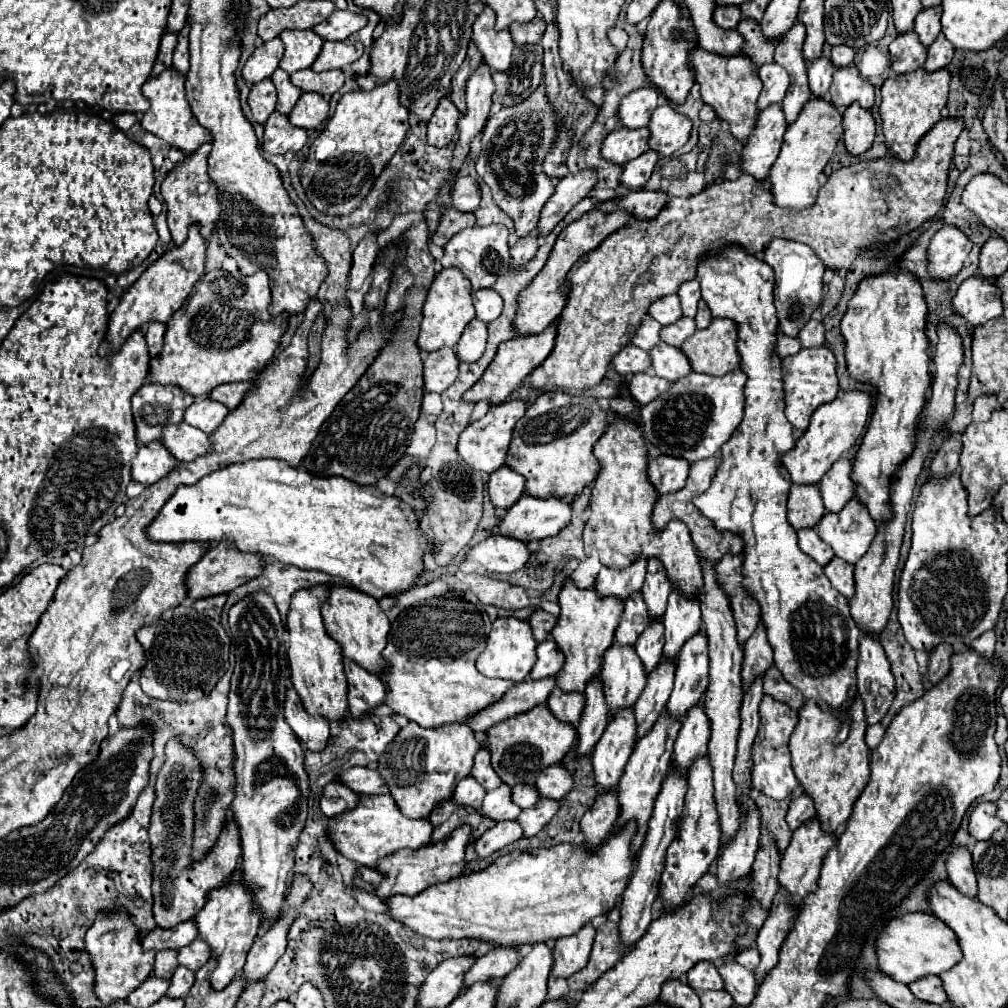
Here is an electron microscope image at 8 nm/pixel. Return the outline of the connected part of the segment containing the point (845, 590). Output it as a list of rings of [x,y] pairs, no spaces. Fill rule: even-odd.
[[[833,557],[831,563],[825,567],[825,575],[829,583],[845,597],[851,599],[855,593],[855,579],[853,579],[853,565],[845,563],[843,559]]]

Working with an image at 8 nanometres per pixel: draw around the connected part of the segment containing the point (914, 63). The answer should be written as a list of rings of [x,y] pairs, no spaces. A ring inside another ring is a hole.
[[[915,31],[897,35],[897,39],[889,45],[889,53],[891,53],[891,71],[895,75],[911,73],[923,67],[927,57],[927,49],[921,47],[919,37],[915,37]]]

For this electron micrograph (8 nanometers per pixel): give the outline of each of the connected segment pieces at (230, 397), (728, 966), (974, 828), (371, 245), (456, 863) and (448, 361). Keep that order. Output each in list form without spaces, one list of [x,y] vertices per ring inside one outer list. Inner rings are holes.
[[[231,383],[231,385],[219,385],[215,391],[211,391],[209,399],[215,399],[223,403],[225,407],[231,407],[231,411],[243,401],[245,391],[251,389],[251,383]]]
[[[733,959],[725,961],[719,969],[719,975],[725,981],[725,991],[731,993],[735,1005],[739,1007],[747,1007],[757,993],[757,983],[755,983],[755,975],[753,971],[747,971],[745,967],[737,965]]]
[[[981,801],[981,803],[975,805],[973,813],[969,815],[969,835],[971,835],[973,839],[977,839],[977,841],[989,839],[991,833],[993,833],[997,827],[1003,825],[1003,823],[997,819],[995,811],[997,811],[997,809],[995,809],[995,803],[985,803],[985,801]]]
[[[367,233],[359,245],[353,251],[353,267],[351,267],[351,289],[359,291],[365,277],[371,273],[375,259],[379,253],[379,245],[377,245],[377,233]]]
[[[459,827],[455,829],[447,839],[435,843],[435,845],[427,845],[427,847],[419,847],[415,851],[395,851],[395,855],[387,855],[387,859],[383,859],[383,863],[375,863],[373,869],[379,869],[379,873],[383,875],[383,881],[373,887],[371,883],[365,883],[361,879],[359,873],[353,875],[353,885],[367,891],[369,895],[375,895],[379,899],[387,899],[391,895],[417,895],[423,889],[437,885],[437,883],[445,883],[453,877],[459,877],[465,869],[465,849],[469,847],[469,837],[471,837],[471,829],[469,827]]]
[[[443,347],[435,353],[429,353],[429,357],[423,361],[425,391],[433,393],[445,391],[453,383],[457,373],[459,373],[459,359],[453,349]]]

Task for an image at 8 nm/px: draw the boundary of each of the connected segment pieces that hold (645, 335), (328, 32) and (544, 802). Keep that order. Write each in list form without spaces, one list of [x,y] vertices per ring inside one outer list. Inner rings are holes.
[[[643,317],[643,323],[639,323],[631,343],[645,349],[645,351],[651,351],[651,347],[655,347],[655,343],[659,343],[659,331],[661,331],[661,325],[653,319],[653,317]]]
[[[335,9],[331,17],[319,25],[313,27],[313,31],[325,39],[325,41],[345,41],[351,33],[359,31],[367,23],[367,17],[363,13],[351,13],[351,11],[339,11]]]
[[[539,799],[535,807],[523,809],[517,817],[517,823],[523,827],[523,837],[537,835],[551,821],[551,815],[555,815],[557,809],[559,803],[553,799]]]

